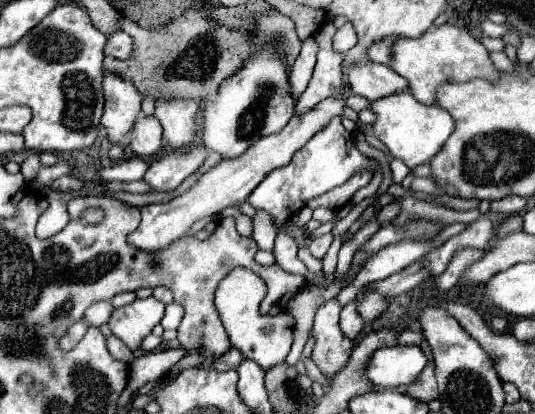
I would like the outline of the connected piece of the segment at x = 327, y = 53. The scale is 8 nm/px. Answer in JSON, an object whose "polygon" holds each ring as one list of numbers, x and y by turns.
{"polygon":[[331,22,321,26,321,30,317,30,313,34,315,42,319,44,317,64,315,64,315,72,313,72,313,78,311,78,307,90,301,94,299,102,295,104,293,116,301,116,301,114,309,112,311,108,315,108,321,100,341,96,341,92,345,92,345,80,343,80,343,72,341,72,343,56,333,52,333,48,331,48,333,34,335,34,335,28]]}

